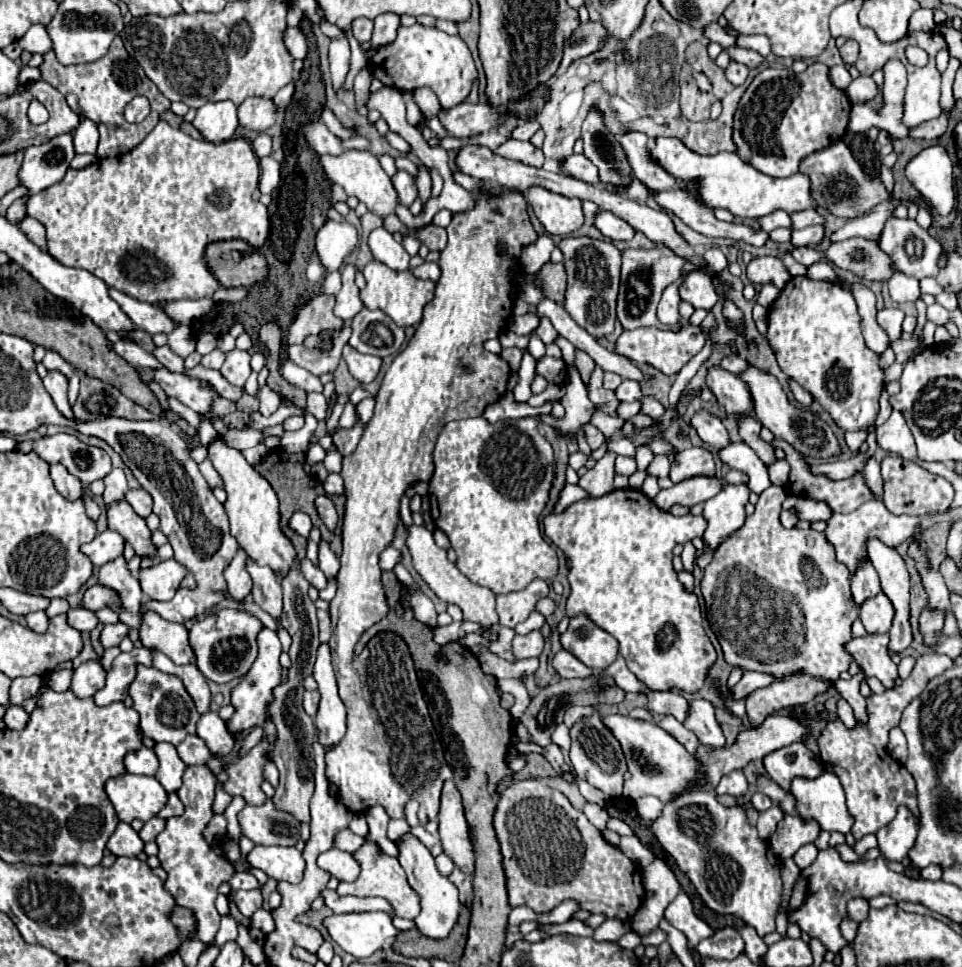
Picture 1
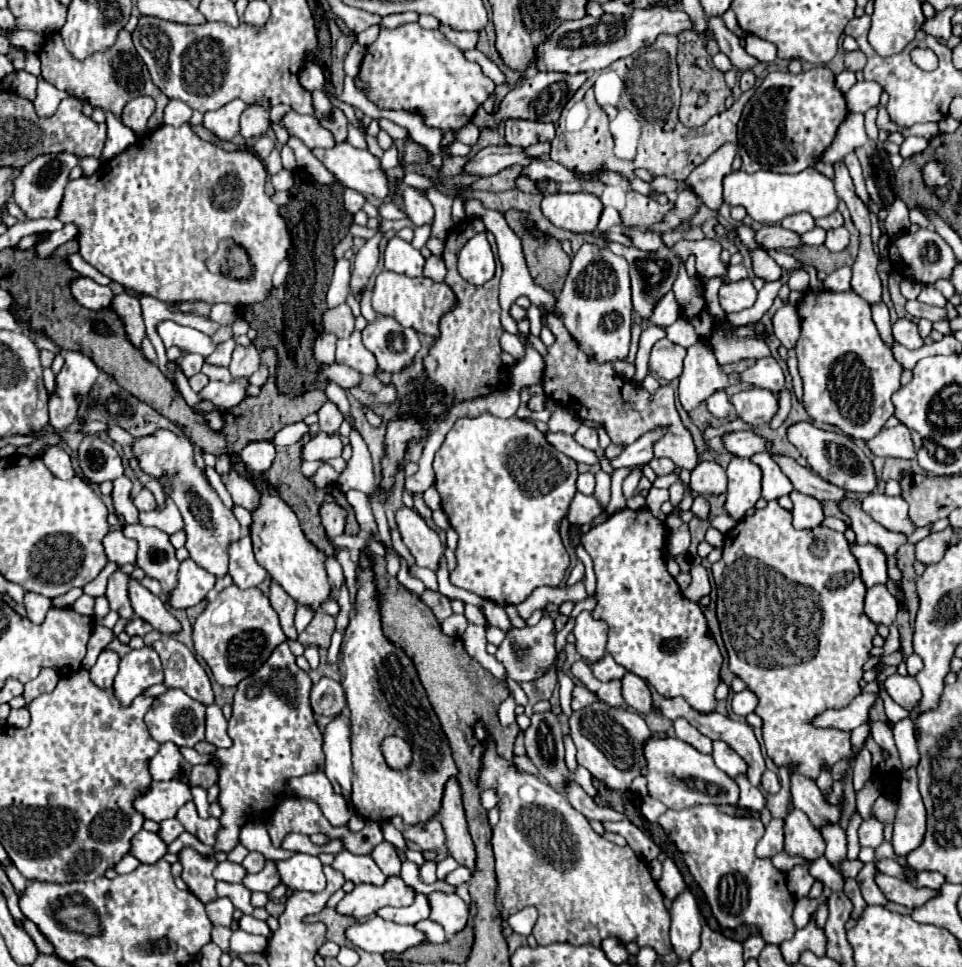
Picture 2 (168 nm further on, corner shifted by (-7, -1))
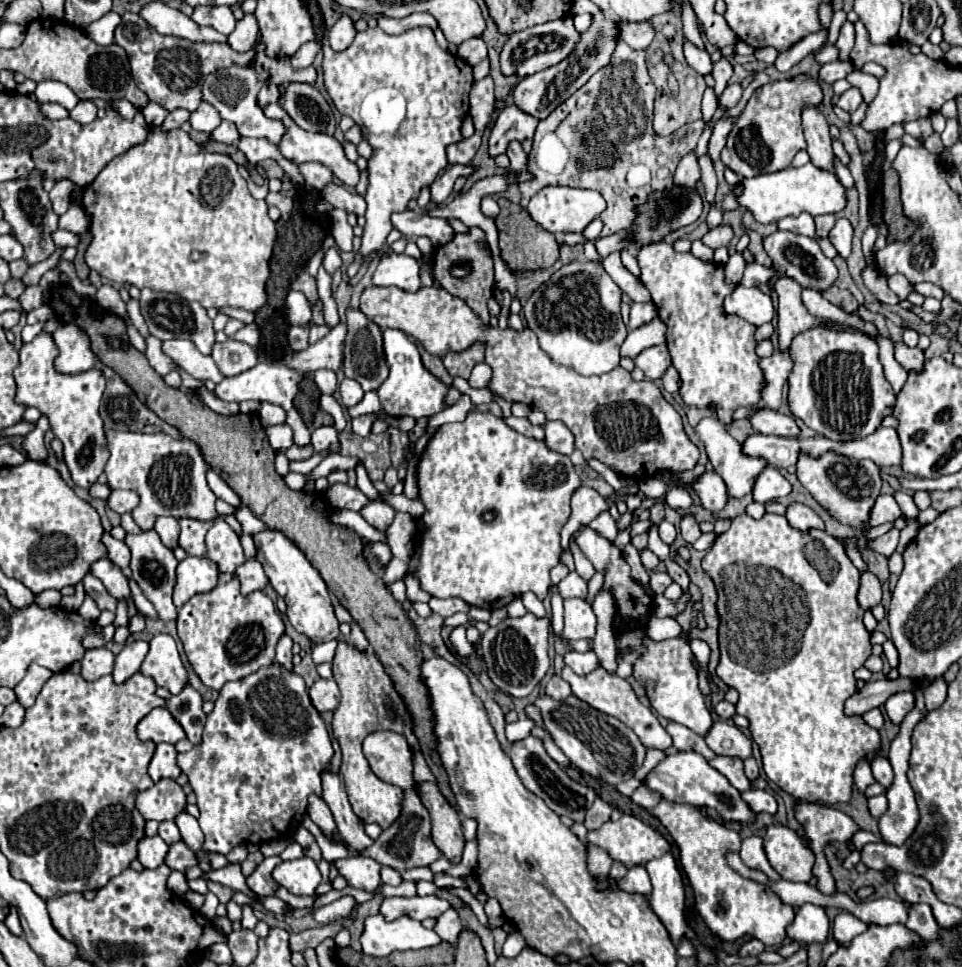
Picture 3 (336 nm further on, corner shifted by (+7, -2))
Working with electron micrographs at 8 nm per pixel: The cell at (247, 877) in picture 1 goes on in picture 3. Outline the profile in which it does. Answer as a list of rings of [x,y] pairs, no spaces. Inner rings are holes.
[[[278,855],[264,859],[264,861],[256,867],[256,871],[246,879],[246,881],[248,881],[248,887],[250,887],[254,893],[258,893],[258,895],[274,895],[276,889],[278,889],[278,883],[272,879],[272,871],[274,871],[274,867],[276,867],[278,863],[282,863],[282,859],[280,859]]]

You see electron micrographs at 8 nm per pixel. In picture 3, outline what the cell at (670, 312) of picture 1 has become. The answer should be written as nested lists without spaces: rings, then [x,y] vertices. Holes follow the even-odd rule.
[[[632,303],[628,327],[636,329],[636,327],[640,327],[644,323],[650,323],[654,317],[656,317],[656,307],[652,303]]]

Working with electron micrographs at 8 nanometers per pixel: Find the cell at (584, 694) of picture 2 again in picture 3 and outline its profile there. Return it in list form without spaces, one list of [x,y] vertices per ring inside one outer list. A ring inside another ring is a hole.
[[[554,675],[554,677],[548,681],[548,685],[546,685],[546,695],[550,695],[550,697],[562,701],[562,699],[570,697],[572,691],[570,691],[570,685],[568,685],[562,677]]]

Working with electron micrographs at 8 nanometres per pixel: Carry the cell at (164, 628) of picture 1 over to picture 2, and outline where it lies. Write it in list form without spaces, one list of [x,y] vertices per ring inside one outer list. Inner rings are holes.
[[[136,580],[130,584],[130,602],[136,616],[146,620],[160,634],[176,634],[182,630],[182,624],[164,606],[162,598],[140,586]]]

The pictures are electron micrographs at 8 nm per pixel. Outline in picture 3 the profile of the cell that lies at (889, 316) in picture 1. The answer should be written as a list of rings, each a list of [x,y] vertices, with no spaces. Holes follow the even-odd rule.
[[[896,343],[896,361],[908,371],[908,373],[920,373],[924,369],[924,353],[916,347],[910,349],[904,343]]]

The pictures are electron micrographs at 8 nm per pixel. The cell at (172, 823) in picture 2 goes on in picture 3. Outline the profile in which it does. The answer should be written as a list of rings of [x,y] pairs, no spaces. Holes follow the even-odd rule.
[[[162,821],[162,823],[160,823],[160,829],[158,829],[158,835],[160,835],[168,845],[178,843],[178,841],[182,839],[182,837],[180,837],[180,831],[178,831],[178,827],[176,827],[174,821]]]

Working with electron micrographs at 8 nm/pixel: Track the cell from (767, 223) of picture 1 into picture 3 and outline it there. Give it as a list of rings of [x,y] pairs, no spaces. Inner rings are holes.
[[[802,213],[798,217],[784,217],[778,221],[778,229],[782,231],[792,231],[798,235],[806,237],[816,237],[816,227],[814,227],[814,217],[810,213]]]

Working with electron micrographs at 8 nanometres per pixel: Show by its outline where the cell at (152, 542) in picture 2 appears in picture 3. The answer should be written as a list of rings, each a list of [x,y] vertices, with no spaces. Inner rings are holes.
[[[146,531],[146,533],[140,533],[140,535],[126,535],[126,545],[132,551],[132,563],[130,563],[132,579],[138,583],[138,587],[142,589],[146,599],[156,607],[160,619],[174,621],[178,617],[178,609],[172,603],[172,591],[174,591],[174,585],[176,585],[178,559],[174,557],[172,549],[162,545],[156,531]]]

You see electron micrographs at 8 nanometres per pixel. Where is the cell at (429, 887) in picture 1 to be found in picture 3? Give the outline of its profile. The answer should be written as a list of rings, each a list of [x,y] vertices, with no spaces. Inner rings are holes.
[[[449,911],[442,913],[442,917],[436,919],[436,927],[434,931],[442,937],[442,941],[448,941],[450,945],[456,947],[458,943],[458,935],[464,931],[464,925],[460,921],[460,917],[452,915]]]

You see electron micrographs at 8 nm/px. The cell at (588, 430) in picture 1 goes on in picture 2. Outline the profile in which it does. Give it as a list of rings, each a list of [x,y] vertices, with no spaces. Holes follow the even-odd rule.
[[[580,426],[578,432],[574,434],[574,440],[576,440],[578,444],[582,444],[584,448],[588,448],[588,450],[594,450],[594,452],[600,450],[598,434],[596,434],[592,428],[588,428],[588,426]]]

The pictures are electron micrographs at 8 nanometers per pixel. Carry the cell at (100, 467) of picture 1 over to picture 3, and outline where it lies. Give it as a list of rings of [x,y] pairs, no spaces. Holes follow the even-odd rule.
[[[38,333],[30,343],[20,349],[20,365],[14,369],[18,383],[16,403],[24,407],[36,407],[46,415],[56,439],[64,443],[64,461],[72,473],[74,485],[88,489],[102,475],[110,457],[108,441],[104,435],[104,421],[100,417],[100,399],[106,389],[106,377],[100,369],[88,369],[76,375],[64,375],[54,369],[58,347],[50,333]]]

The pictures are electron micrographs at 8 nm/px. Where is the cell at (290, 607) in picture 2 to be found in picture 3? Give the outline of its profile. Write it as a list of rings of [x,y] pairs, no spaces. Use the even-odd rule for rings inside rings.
[[[282,635],[280,641],[278,641],[278,647],[276,647],[276,663],[282,665],[288,671],[294,669],[294,665],[292,665],[292,639],[288,635]]]

